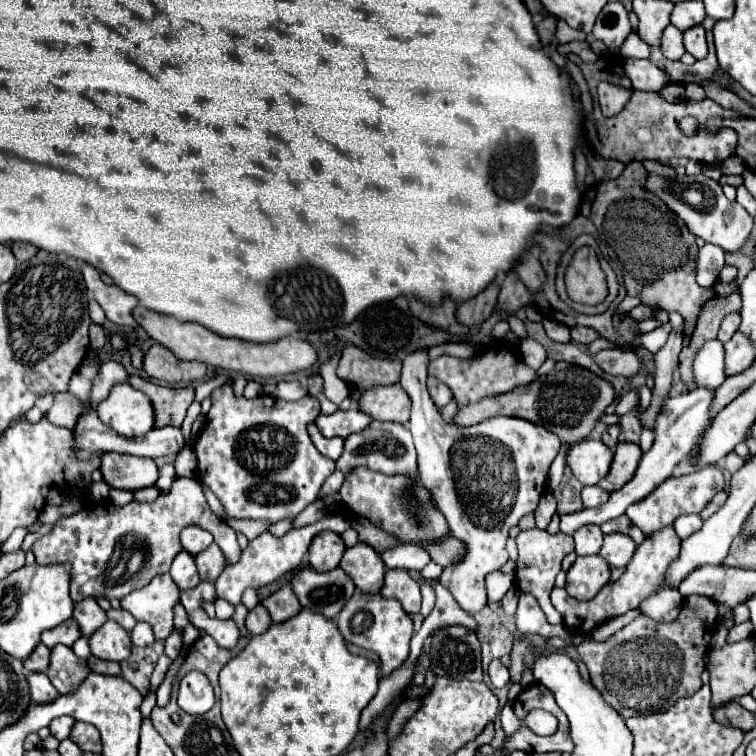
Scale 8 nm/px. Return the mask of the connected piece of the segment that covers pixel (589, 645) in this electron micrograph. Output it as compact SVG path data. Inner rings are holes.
M688 596L684 598L680 616L672 624L654 622L648 616L636 616L628 626L604 642L588 638L578 646L578 654L588 666L592 684L620 716L630 718L638 714L652 714L654 710L664 712L676 700L700 690L704 654L708 652L712 634L716 632L716 622L718 606L714 600L708 596Z

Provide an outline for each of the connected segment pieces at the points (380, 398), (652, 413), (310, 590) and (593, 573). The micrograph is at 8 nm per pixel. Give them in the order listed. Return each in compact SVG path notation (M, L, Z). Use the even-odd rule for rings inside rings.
M400 384L374 386L364 390L358 408L370 414L374 420L388 420L406 424L410 420L410 398Z
M684 324L680 330L672 330L664 348L656 352L656 376L654 376L654 396L652 396L652 404L650 408L640 414L640 422L644 426L654 426L656 414L664 402L664 398L668 396L668 388L672 382L672 370L678 364L678 352L682 350L682 336L684 336Z
M340 566L330 572L302 568L292 578L292 590L298 596L302 608L318 612L326 618L334 618L354 594L356 586Z
M602 556L576 558L568 570L566 592L578 600L592 600L610 580L610 566Z

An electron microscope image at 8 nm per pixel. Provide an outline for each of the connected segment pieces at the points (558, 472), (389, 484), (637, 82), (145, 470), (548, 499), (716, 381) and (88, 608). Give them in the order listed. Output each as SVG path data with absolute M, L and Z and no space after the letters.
M562 444L560 451L554 462L552 463L549 473L548 473L548 487L550 490L554 490L558 484L562 481L562 476L564 475L565 468L565 453L569 449L570 444Z
M354 468L344 474L344 484L339 490L342 502L358 516L370 520L380 530L396 536L402 544L432 544L450 536L450 528L442 512L434 506L428 488L418 480L404 474L380 474L370 468Z
M624 58L624 71L636 90L658 92L666 84L666 74L660 68L656 68L650 60Z
M104 452L100 472L112 488L122 490L148 488L154 486L158 480L158 466L154 460L118 452Z
M546 492L546 494L542 496L542 500L540 500L536 512L534 512L534 514L536 514L536 526L544 530L544 528L550 524L550 518L554 516L554 512L556 512L556 500L554 500L552 492Z
M708 340L694 356L694 384L696 388L716 390L724 382L724 364L722 364L724 346L718 340Z
M84 598L82 602L78 602L72 618L78 622L84 636L90 636L94 630L98 630L108 620L106 612L98 606L94 598Z

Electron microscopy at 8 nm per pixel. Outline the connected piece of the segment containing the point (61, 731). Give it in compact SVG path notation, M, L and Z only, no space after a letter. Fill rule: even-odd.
M58 716L50 722L50 730L52 730L52 736L58 738L58 740L66 740L74 728L76 720L72 716Z

